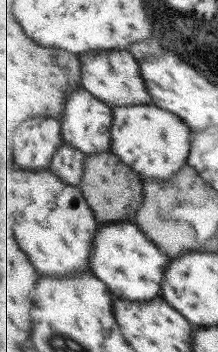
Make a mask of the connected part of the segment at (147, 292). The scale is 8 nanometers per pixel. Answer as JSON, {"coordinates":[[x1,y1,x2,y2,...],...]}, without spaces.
{"coordinates":[[102,222,92,248,90,268,106,282,115,298,150,302,163,296,164,272,170,260,170,254,150,240,136,222]]}

